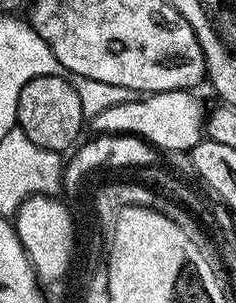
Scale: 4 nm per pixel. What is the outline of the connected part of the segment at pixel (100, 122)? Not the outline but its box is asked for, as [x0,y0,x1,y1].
[89,90,205,153]

